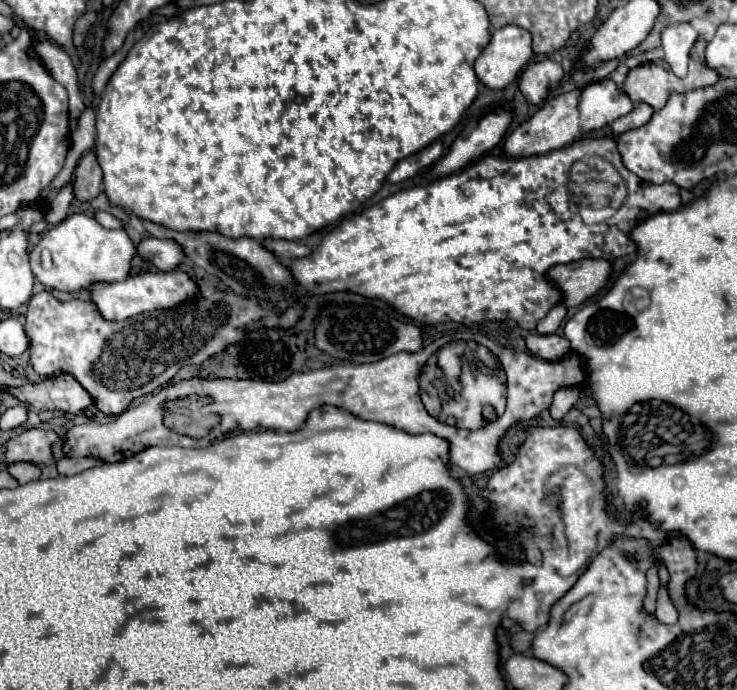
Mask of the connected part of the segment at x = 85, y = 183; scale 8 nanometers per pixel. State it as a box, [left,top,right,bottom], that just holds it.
[73,152,101,202]

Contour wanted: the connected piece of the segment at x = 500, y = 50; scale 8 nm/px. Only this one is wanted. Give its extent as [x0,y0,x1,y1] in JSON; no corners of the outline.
[475,26,531,88]

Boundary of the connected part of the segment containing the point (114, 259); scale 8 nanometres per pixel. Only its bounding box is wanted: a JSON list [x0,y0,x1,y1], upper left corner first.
[29,214,135,292]

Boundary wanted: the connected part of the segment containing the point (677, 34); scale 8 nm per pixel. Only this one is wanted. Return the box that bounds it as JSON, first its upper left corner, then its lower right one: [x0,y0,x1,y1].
[661,24,697,76]

